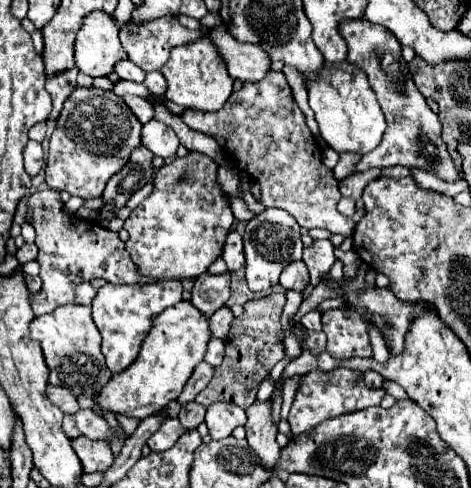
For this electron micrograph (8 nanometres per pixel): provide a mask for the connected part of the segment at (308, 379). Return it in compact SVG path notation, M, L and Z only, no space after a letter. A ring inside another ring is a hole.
M336 368L330 372L308 372L302 378L302 384L298 388L298 394L294 398L290 416L288 416L288 424L292 434L302 434L312 430L314 426L318 426L320 422L340 416L340 414L348 414L348 412L356 412L356 410L364 410L368 406L378 406L380 400L386 394L383 388L370 389L364 384L364 378L360 372L356 370L346 370L346 368Z

